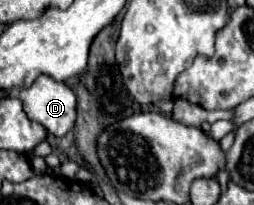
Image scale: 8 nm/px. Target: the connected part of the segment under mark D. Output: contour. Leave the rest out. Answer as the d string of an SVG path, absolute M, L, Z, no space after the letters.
M38 77L28 89L18 93L26 115L40 123L50 135L64 137L76 121L76 97L64 83Z

